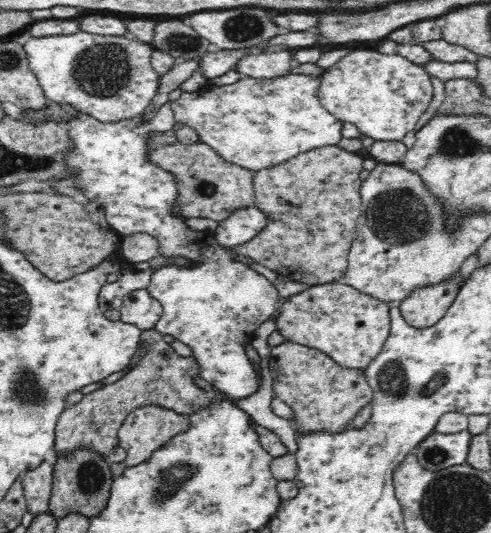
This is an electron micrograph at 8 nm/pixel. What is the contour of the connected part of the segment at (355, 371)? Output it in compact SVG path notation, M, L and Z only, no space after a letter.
M286 342L272 347L271 367L275 379L272 381L274 395L283 400L293 411L292 421L296 427L296 433L319 433L325 431L329 435L335 435L341 431L347 431L351 427L353 417L370 405L373 399L371 386L367 383L364 368L345 368L336 361L330 359L325 353L313 347L307 347L299 343Z

